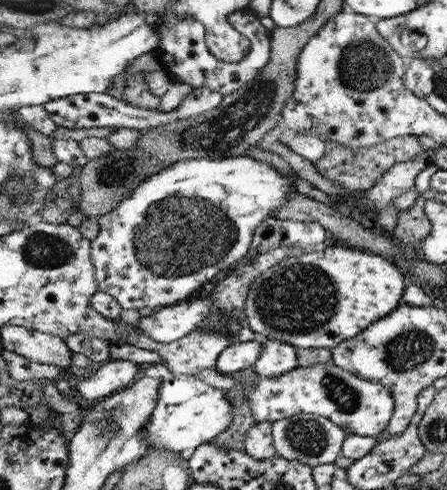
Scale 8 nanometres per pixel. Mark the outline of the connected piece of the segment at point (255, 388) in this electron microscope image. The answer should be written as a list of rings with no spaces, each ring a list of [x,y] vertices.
[[[331,359],[326,360],[326,362],[316,362],[308,367],[298,365],[291,373],[282,374],[282,376],[276,378],[257,375],[254,382],[250,384],[242,384],[234,376],[220,374],[220,372],[216,372],[216,368],[200,370],[200,373],[195,376],[220,390],[240,391],[244,395],[244,399],[248,401],[248,407],[252,407],[252,411],[255,412],[257,422],[274,422],[297,414],[315,414],[332,421],[348,436],[376,437],[387,430],[395,414],[395,398],[384,384],[360,378],[360,376],[352,374],[347,369],[338,367]]]

